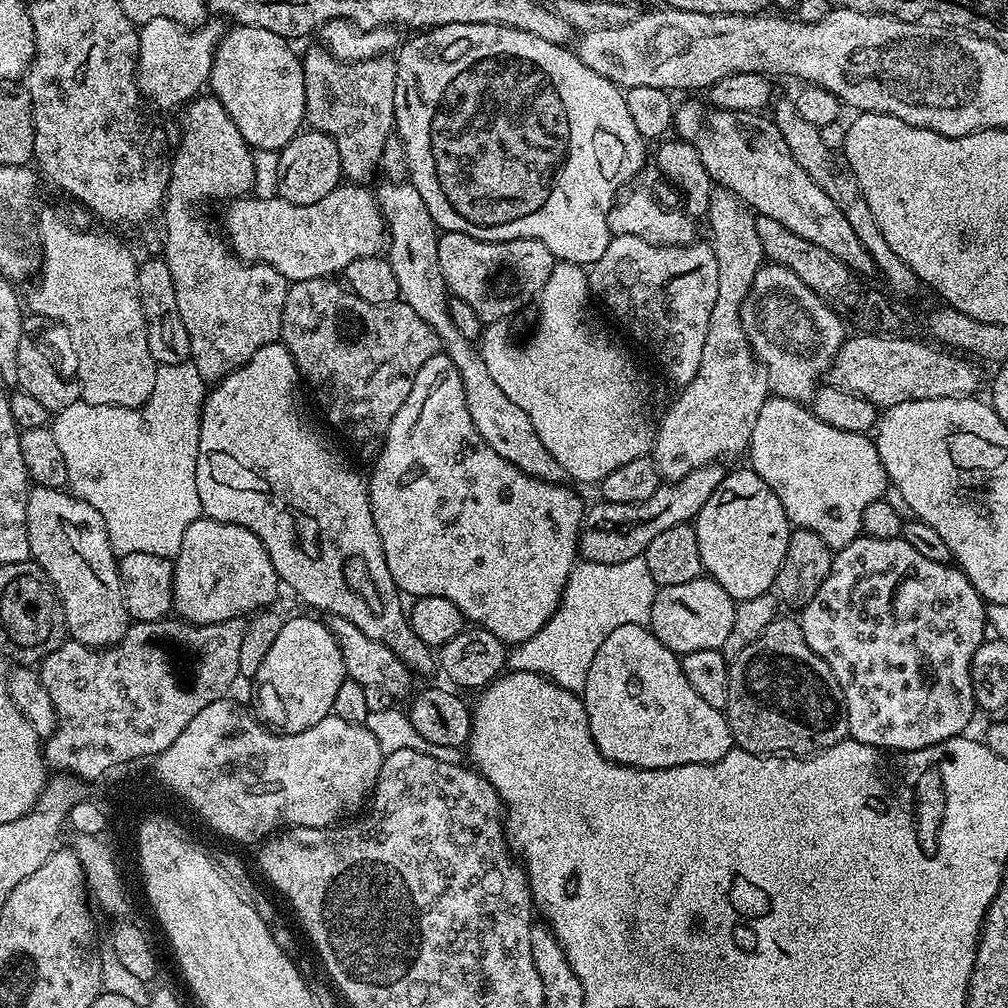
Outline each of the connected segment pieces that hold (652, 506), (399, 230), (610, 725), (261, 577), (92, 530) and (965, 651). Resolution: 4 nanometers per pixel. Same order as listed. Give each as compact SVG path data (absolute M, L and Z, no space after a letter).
M713 462L696 468L683 479L661 483L659 490L650 498L637 504L619 504L604 500L587 509L584 526L580 534L579 555L590 564L617 564L635 556L643 557L645 550L670 526L695 521L706 506L706 498L714 494L717 486L724 481L726 468L723 463Z
M384 182L382 184L380 189L375 189L374 195L376 203L380 206L380 213L384 215L386 259L390 262L390 266L398 278L400 300L408 304L410 310L414 310L414 314L418 314L418 318L422 318L422 322L426 322L426 326L430 326L430 330L434 330L434 334L438 334L443 355L448 356L450 362L454 362L454 366L458 370L458 378L462 378L462 390L466 394L466 410L468 417L474 422L474 430L478 430L478 434L486 442L486 446L490 446L490 450L494 450L494 454L498 454L498 458L506 458L506 462L510 462L526 475L534 477L535 480L563 481L566 476L564 468L558 466L558 462L554 462L554 454L550 454L550 450L546 450L546 446L542 446L542 438L538 438L538 430L534 430L530 418L526 418L526 410L522 410L522 406L510 402L510 398L506 398L506 394L502 394L498 382L494 382L490 370L486 370L486 362L482 362L479 347L473 341L466 339L462 330L458 330L458 326L454 326L454 318L448 309L450 303L448 283L442 278L442 266L438 262L438 242L441 233L437 229L430 210L426 210L426 202L422 202L422 194L418 194L418 190L411 182L403 184Z
M642 624L618 626L618 630L610 630L610 634L606 634L606 642L598 646L598 654L594 654L594 662L590 662L590 674L586 674L582 699L590 722L590 734L598 750L615 764L631 768L713 764L734 747L727 715L698 698L694 686L686 682L686 674L682 674L680 656L671 652L651 628Z
M201 518L186 530L172 570L172 607L179 619L190 624L217 624L243 617L243 612L255 614L275 605L272 603L279 588L282 588L282 581L270 562L270 554L246 526Z
M33 485L25 497L27 502L27 541L30 542L31 559L35 560L52 582L52 586L66 614L69 637L91 648L112 647L121 641L132 623L125 606L121 586L119 561L109 542L108 531L98 510L63 489Z
M861 534L854 542L850 542L833 555L830 574L826 574L822 586L818 586L814 598L810 598L810 602L799 609L798 623L806 638L806 646L810 646L810 650L814 650L814 654L818 654L818 658L822 658L826 666L830 666L834 678L838 678L838 686L842 686L844 705L848 711L848 736L881 750L913 752L961 735L967 729L964 727L972 720L972 712L977 711L972 685L972 659L978 646L986 639L985 609L984 597L978 595L976 587L959 567L934 562L925 555L918 554L914 546L894 542L893 538L874 538Z

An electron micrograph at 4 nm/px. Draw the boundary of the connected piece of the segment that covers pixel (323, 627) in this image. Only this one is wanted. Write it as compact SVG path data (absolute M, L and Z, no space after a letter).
M296 616L285 619L274 646L262 658L254 677L256 683L255 715L265 728L281 736L298 734L318 726L322 718L332 715L338 686L346 679L342 650L323 619Z

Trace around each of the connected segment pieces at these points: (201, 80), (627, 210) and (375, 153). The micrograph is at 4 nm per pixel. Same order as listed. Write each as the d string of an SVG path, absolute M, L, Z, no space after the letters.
M150 18L150 22L139 29L139 33L138 87L143 99L149 105L157 104L160 108L179 109L187 105L203 89L200 87L209 83L222 28L205 22L199 28L189 30L175 24L170 18Z
M641 171L623 184L617 191L614 202L610 206L606 217L606 228L612 236L633 236L649 240L651 244L667 244L669 246L679 246L681 244L691 244L697 239L696 228L693 217L683 211L671 212L668 208L660 205L658 197L652 193L658 176L655 171Z
M315 47L302 56L307 123L336 141L343 179L367 185L367 180L377 175L386 138L390 138L396 127L396 61L382 55L375 60L345 62L337 60L327 48Z

